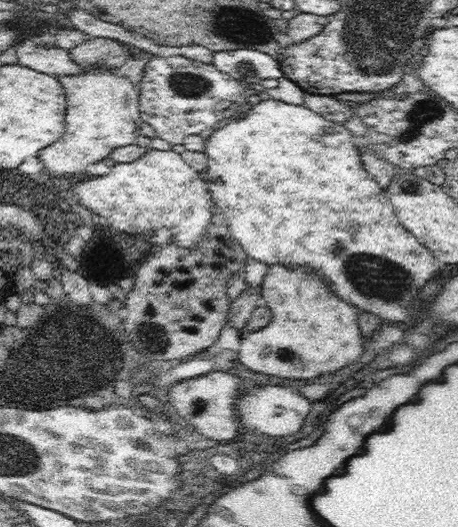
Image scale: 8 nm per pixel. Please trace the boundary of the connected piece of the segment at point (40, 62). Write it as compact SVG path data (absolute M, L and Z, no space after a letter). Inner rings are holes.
M26 38L16 44L16 55L22 66L38 72L46 72L53 76L68 76L82 74L83 68L76 64L69 55L68 50L57 46L46 47L37 39Z

